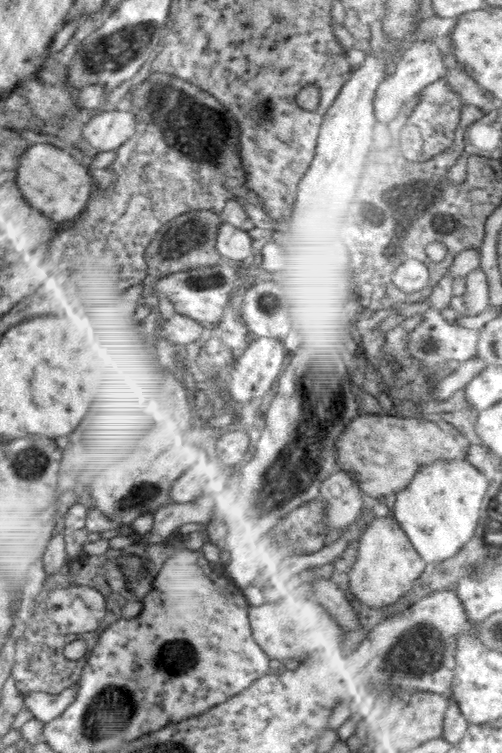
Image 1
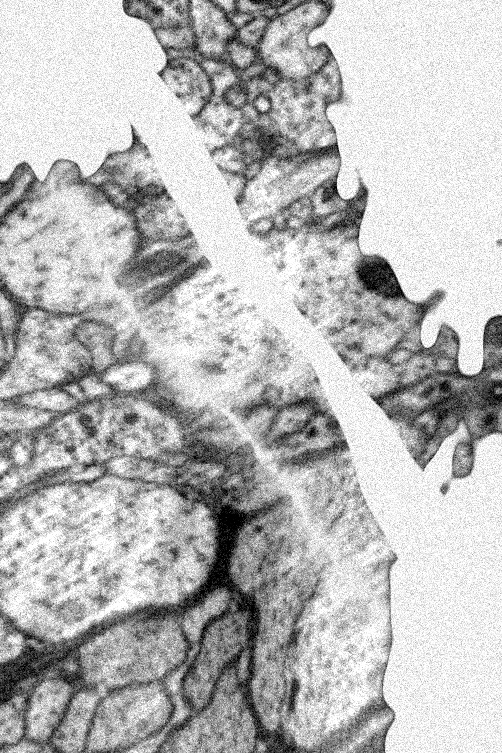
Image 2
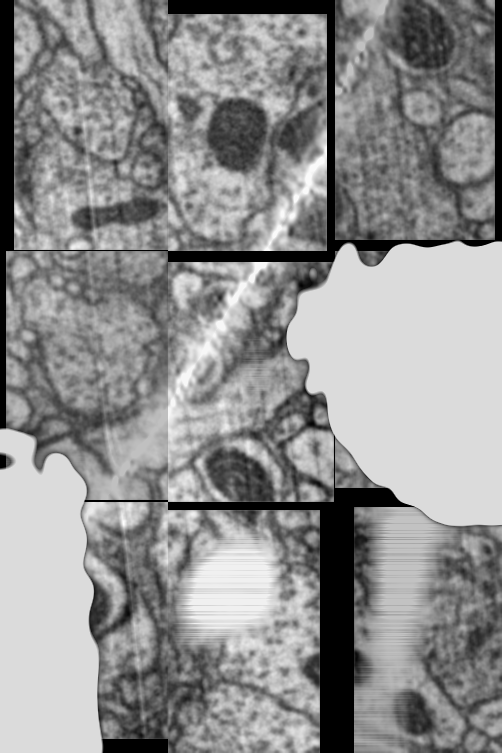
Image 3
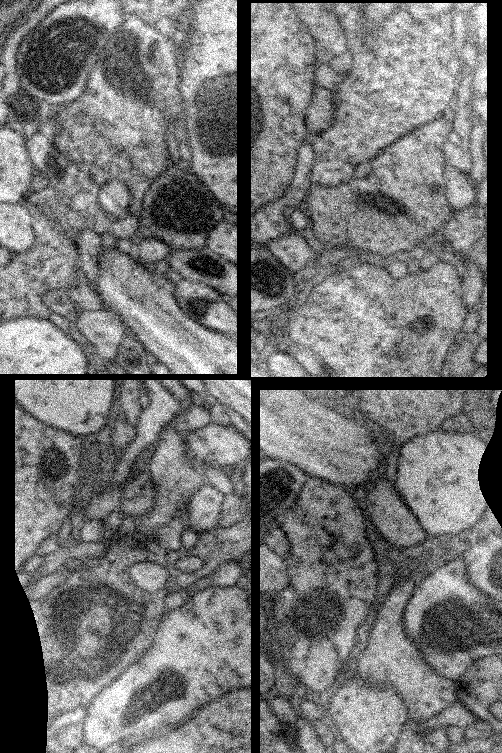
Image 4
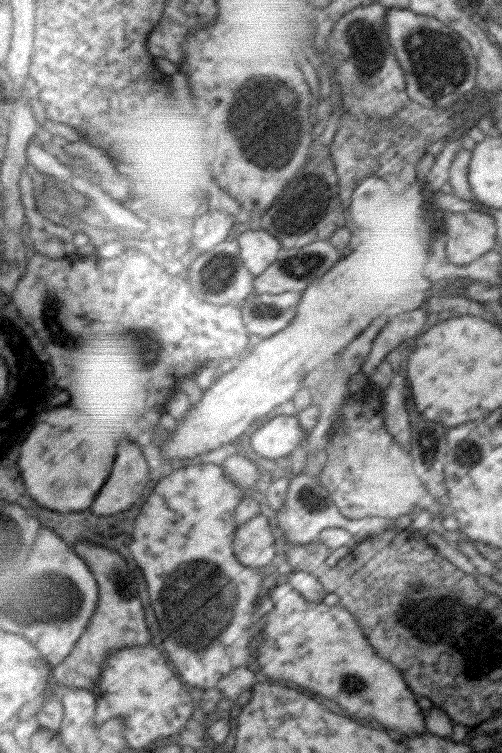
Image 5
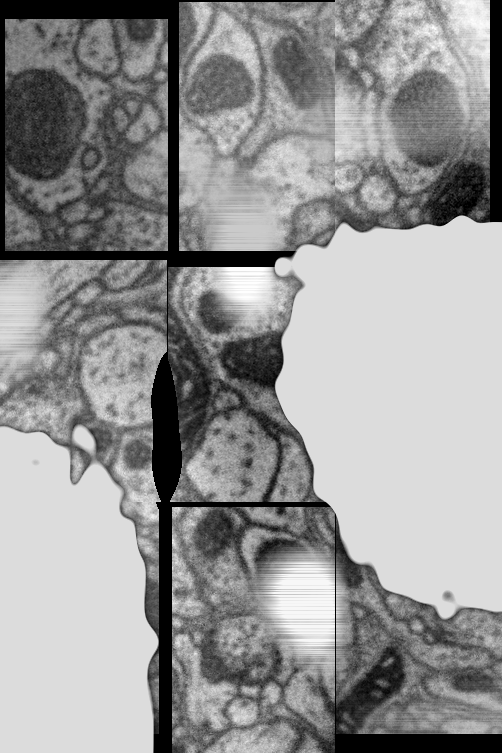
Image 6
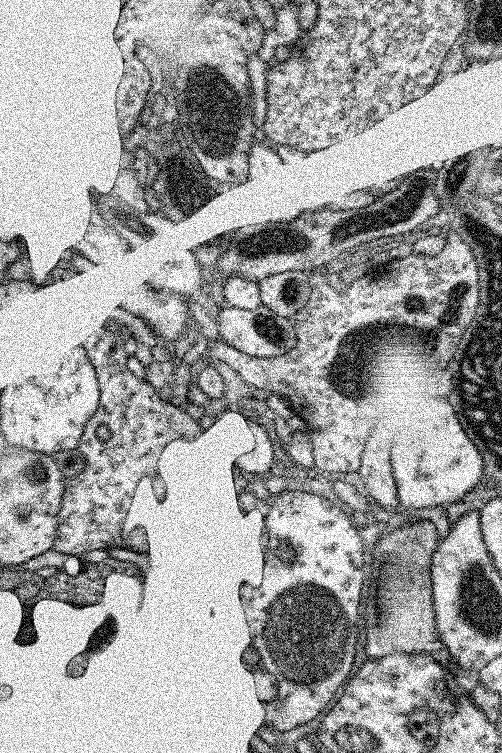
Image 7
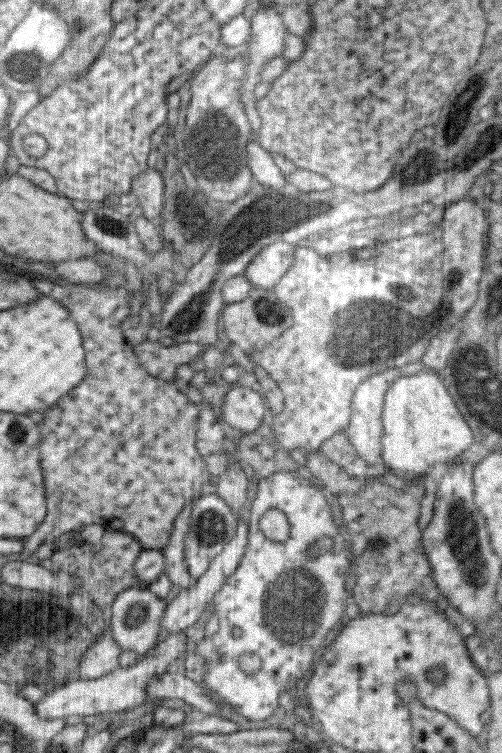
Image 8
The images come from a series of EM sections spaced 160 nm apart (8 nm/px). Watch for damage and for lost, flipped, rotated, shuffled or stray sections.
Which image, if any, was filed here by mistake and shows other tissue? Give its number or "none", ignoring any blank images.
2

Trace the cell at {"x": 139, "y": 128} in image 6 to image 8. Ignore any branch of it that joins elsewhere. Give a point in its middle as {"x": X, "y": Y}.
{"x": 123, "y": 689}

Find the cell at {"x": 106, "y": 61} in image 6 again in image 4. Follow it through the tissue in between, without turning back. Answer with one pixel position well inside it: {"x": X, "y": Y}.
{"x": 265, "y": 572}

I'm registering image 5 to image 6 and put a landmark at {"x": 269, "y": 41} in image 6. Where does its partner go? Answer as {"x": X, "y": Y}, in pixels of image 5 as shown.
{"x": 91, "y": 541}

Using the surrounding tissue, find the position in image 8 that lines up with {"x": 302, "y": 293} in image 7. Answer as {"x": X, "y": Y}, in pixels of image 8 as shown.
{"x": 294, "y": 272}

